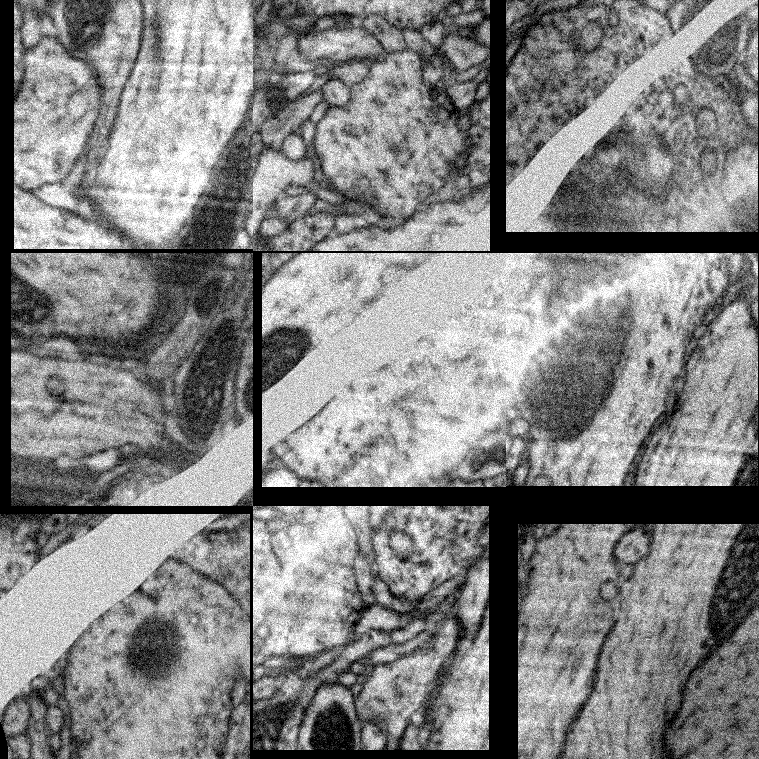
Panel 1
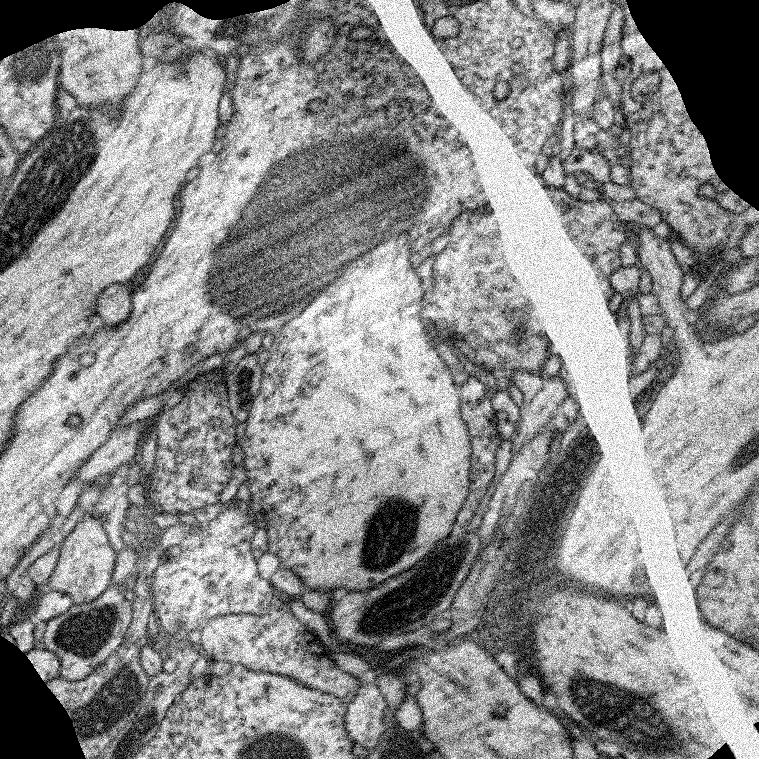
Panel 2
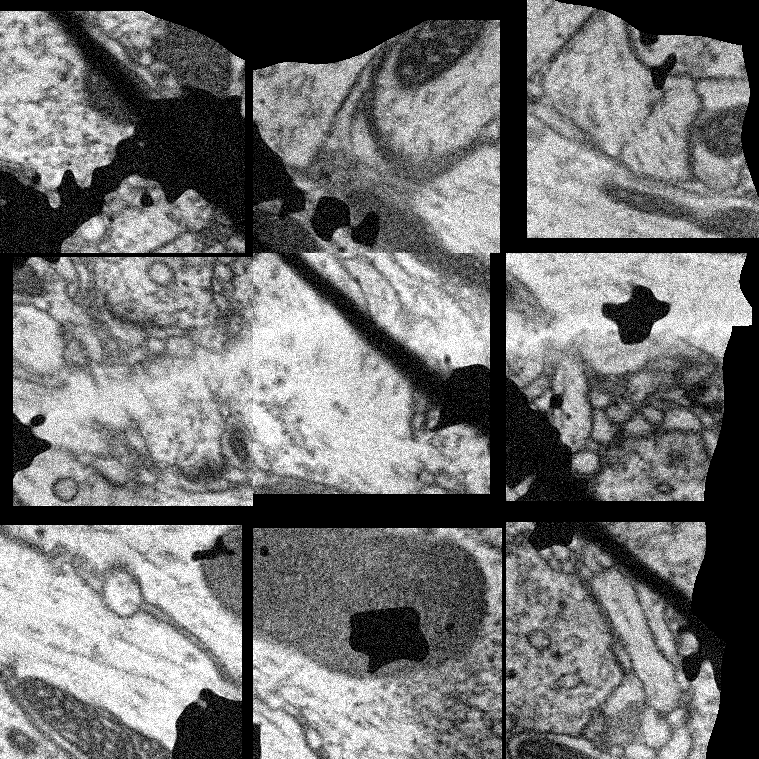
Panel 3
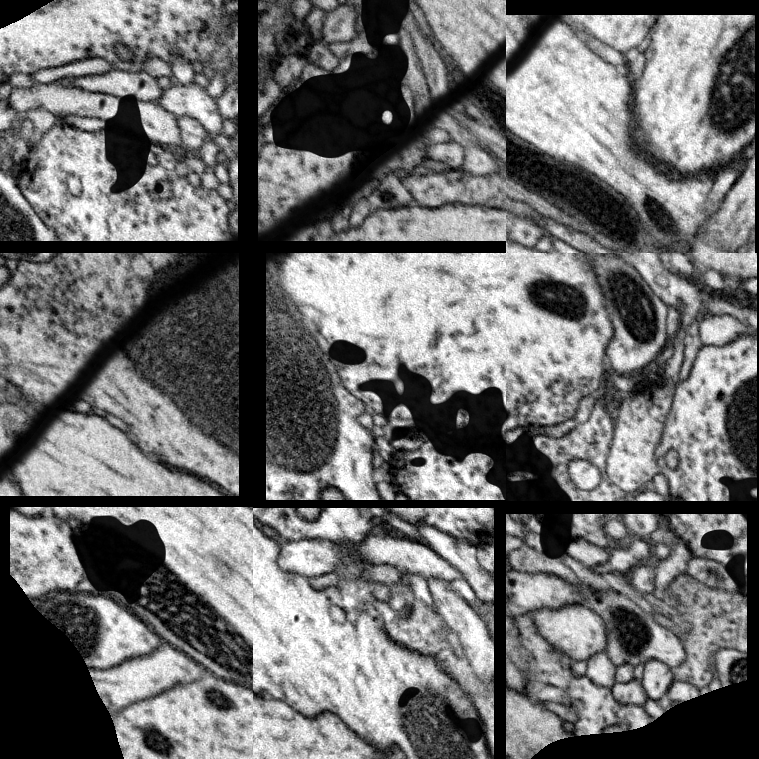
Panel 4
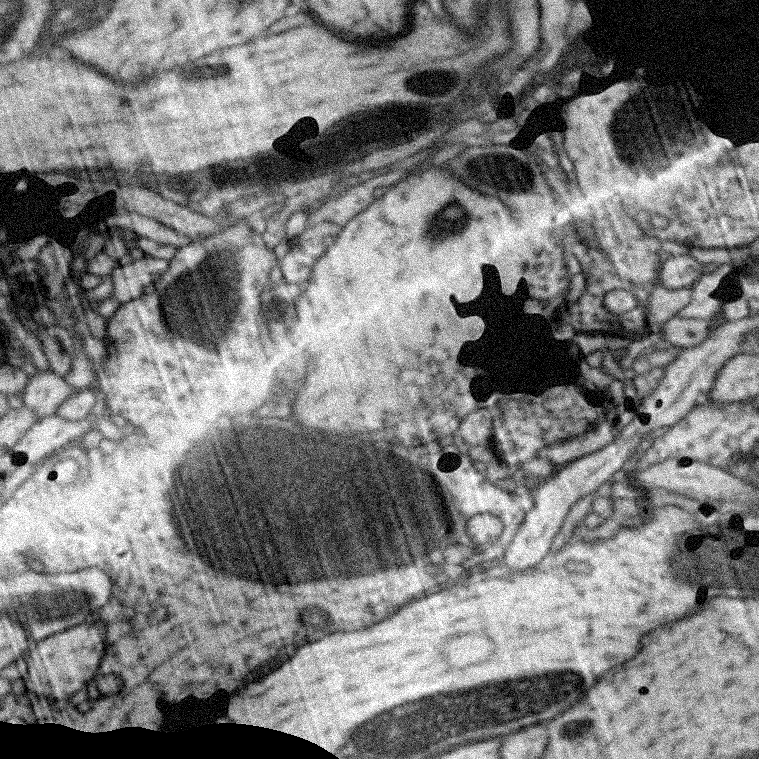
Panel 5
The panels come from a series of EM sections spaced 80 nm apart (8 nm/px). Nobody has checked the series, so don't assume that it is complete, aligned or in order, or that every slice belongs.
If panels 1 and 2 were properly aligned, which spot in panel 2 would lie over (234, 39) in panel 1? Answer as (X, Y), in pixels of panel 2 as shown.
(729, 364)

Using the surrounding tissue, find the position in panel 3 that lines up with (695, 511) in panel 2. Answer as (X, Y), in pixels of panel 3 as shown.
(576, 170)

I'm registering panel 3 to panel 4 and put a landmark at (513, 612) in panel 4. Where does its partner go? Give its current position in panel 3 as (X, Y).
(61, 381)

